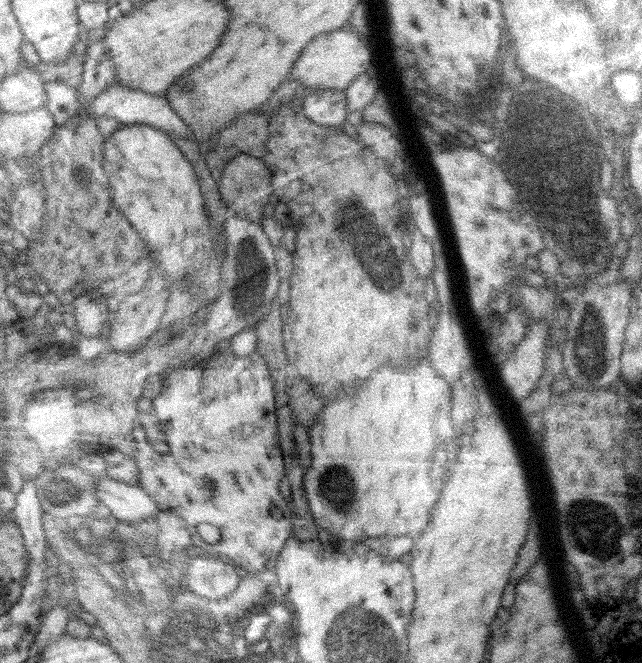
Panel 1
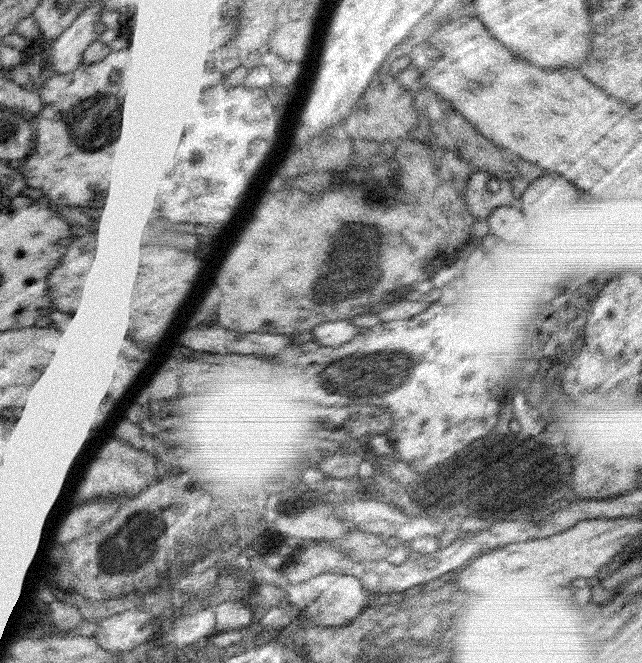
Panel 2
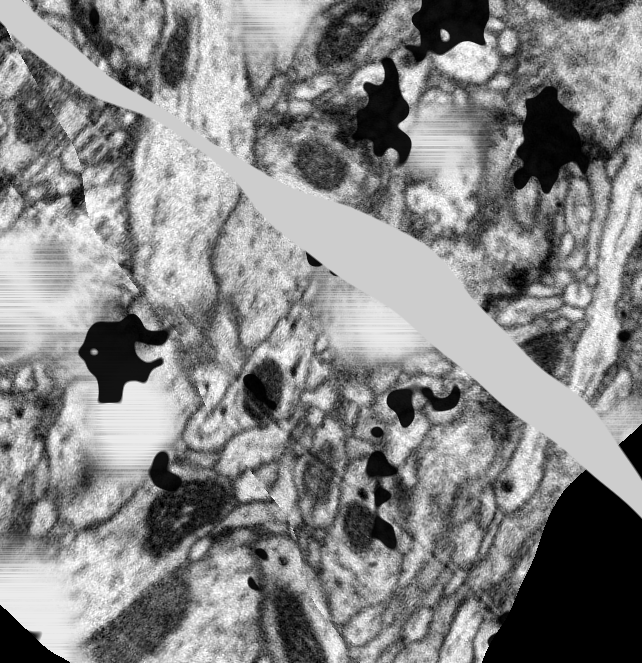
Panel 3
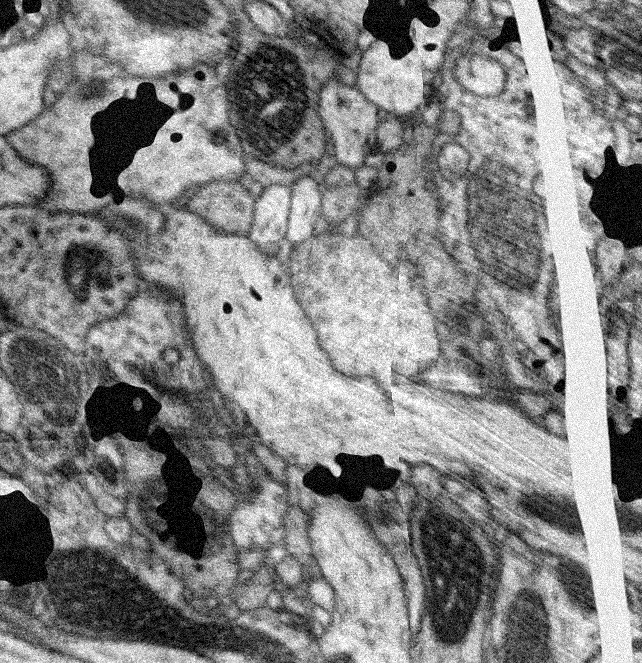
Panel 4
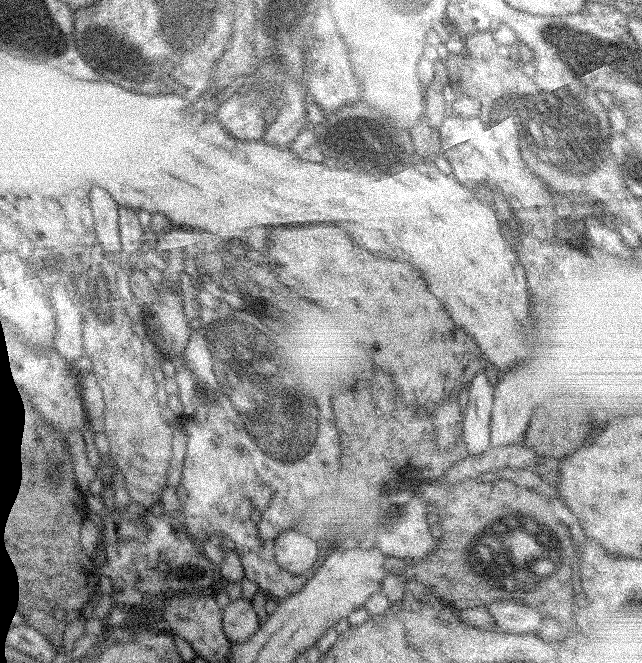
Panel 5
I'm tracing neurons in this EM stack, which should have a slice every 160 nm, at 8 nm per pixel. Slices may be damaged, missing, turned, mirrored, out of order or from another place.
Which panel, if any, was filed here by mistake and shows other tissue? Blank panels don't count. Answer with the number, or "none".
none

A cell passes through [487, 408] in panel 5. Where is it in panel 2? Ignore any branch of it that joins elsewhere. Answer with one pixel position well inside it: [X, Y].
[508, 224]

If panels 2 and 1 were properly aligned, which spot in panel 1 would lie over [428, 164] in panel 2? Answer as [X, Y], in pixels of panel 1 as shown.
[286, 164]

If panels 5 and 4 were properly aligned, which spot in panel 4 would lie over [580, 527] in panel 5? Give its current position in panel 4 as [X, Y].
[214, 113]

